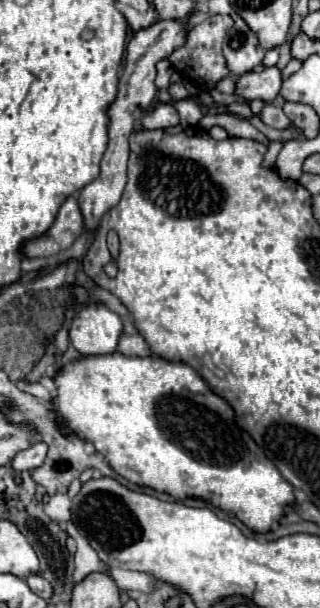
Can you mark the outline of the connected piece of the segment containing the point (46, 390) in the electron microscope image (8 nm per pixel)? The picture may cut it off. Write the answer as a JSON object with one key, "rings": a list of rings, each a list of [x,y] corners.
{"rings":[[[44,378],[44,382],[32,382],[32,384],[26,384],[24,380],[18,380],[16,386],[48,404],[52,404],[52,400],[56,398],[56,386],[52,382],[52,378]]]}

